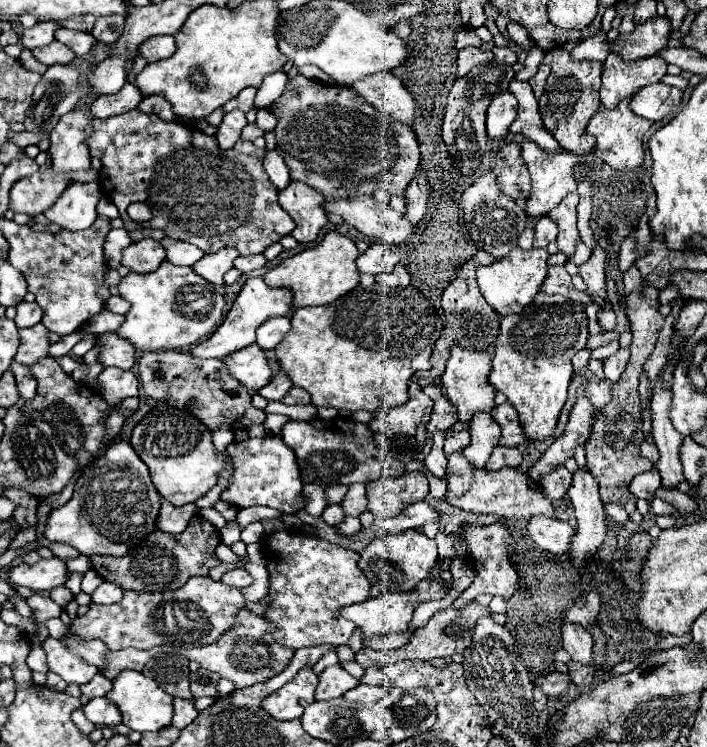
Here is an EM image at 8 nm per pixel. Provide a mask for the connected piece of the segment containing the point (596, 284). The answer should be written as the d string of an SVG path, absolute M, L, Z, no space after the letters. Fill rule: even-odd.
M596 247L592 257L580 265L580 277L584 279L588 291L592 291L594 295L598 295L600 299L608 299L606 295L606 275L604 275L604 259L606 253L602 247Z

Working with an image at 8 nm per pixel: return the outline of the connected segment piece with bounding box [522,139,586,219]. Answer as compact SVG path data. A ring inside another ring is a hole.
M530 139L522 141L522 157L528 165L528 171L532 175L532 191L526 199L526 215L530 219L540 219L544 215L548 215L568 193L576 191L576 179L574 173L578 171L580 165L584 165L586 161L578 155L570 155L566 151L556 153L556 155L548 155L546 151L542 151L536 143L532 143Z

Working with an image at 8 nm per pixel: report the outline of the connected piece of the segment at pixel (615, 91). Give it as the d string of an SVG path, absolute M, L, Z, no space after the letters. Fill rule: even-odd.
M610 53L604 61L600 97L606 109L614 109L622 99L632 97L636 91L650 83L658 83L666 75L666 63L658 57L646 57L636 61L622 61L616 53Z

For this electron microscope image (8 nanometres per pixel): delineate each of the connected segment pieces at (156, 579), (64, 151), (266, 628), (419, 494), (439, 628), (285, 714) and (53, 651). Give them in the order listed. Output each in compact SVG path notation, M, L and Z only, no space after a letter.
M196 515L188 523L188 527L178 533L162 533L152 531L138 547L134 547L124 557L106 557L106 555L92 555L92 569L104 579L120 585L124 591L168 591L182 587L190 577L194 575L208 575L212 567L216 567L220 561L216 557L216 547L220 545L220 533L218 529L206 521L204 517Z
M70 111L64 115L64 119L60 119L54 127L54 131L50 133L50 157L52 157L52 169L54 173L74 173L74 171L82 171L90 167L90 149L86 147L86 139L92 133L92 123L90 123L90 115L82 113L82 111Z
M242 609L238 611L238 625L226 631L226 635L220 635L216 643L206 647L182 648L182 654L188 660L198 663L200 667L214 671L224 679L230 679L236 685L236 689L244 689L256 683L264 683L270 677L282 673L292 661L294 651L278 645L272 639L270 625L260 615L254 615L250 609Z
M404 473L400 477L382 477L366 485L366 509L380 517L400 515L410 503L428 495L428 479L422 473Z
M476 601L468 603L466 607L462 609L454 609L454 607L448 607L444 611L438 611L430 617L430 621L418 629L412 637L412 641L402 647L402 649L396 649L396 651L374 651L374 649L362 649L358 655L356 655L356 663L362 665L364 669L368 667L378 667L378 665L390 665L390 663L398 663L398 661L404 661L404 659L416 659L416 661L430 661L430 659L436 659L436 657L452 657L454 653L464 653L464 649L468 647L470 643L470 637L474 633L474 627L476 627L476 621L482 617L482 615L488 615L488 607L482 607L478 605Z
M304 667L296 673L292 681L288 681L278 691L274 691L270 697L266 697L262 701L262 707L274 719L280 719L280 721L298 719L304 711L300 705L300 699L314 701L316 685L318 685L318 675L310 667Z
M48 637L42 643L42 649L46 651L48 671L60 675L66 683L84 685L84 683L88 683L98 673L98 669L94 665L88 665L80 657L76 657L74 653L70 653L62 645L62 641L58 641L58 639Z

